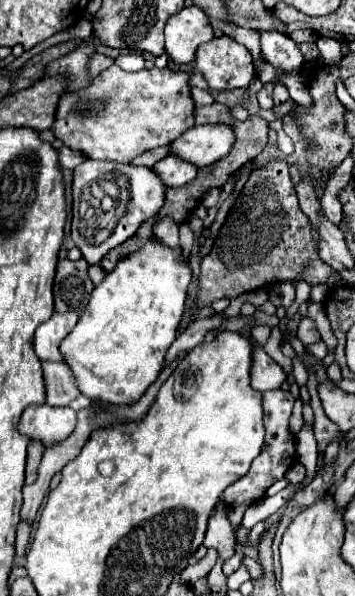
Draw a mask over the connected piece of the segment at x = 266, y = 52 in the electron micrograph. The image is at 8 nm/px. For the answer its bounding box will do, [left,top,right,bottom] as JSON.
[260,31,304,73]

